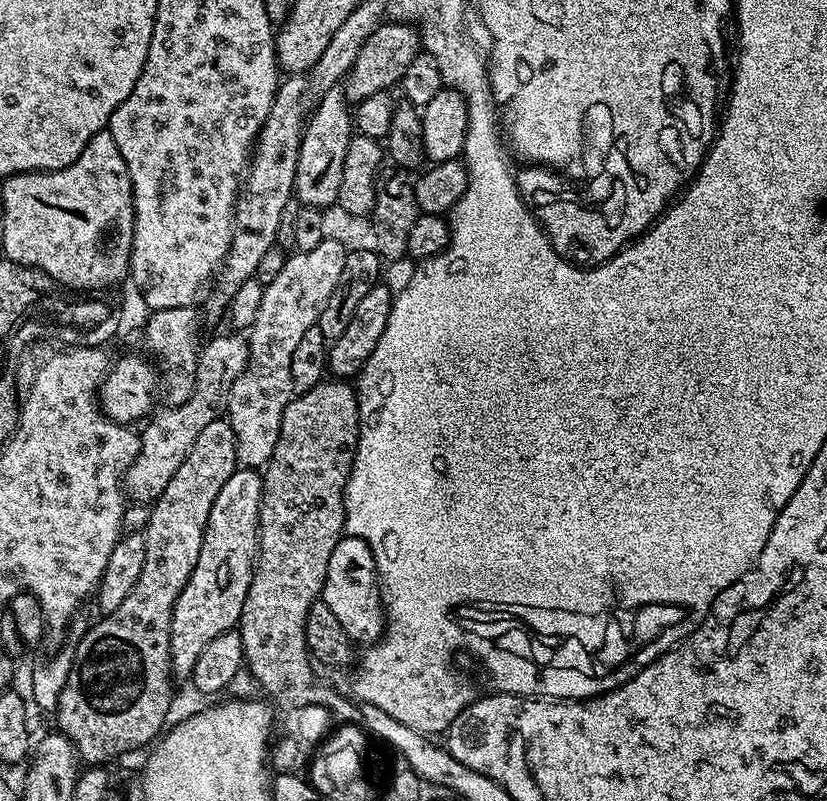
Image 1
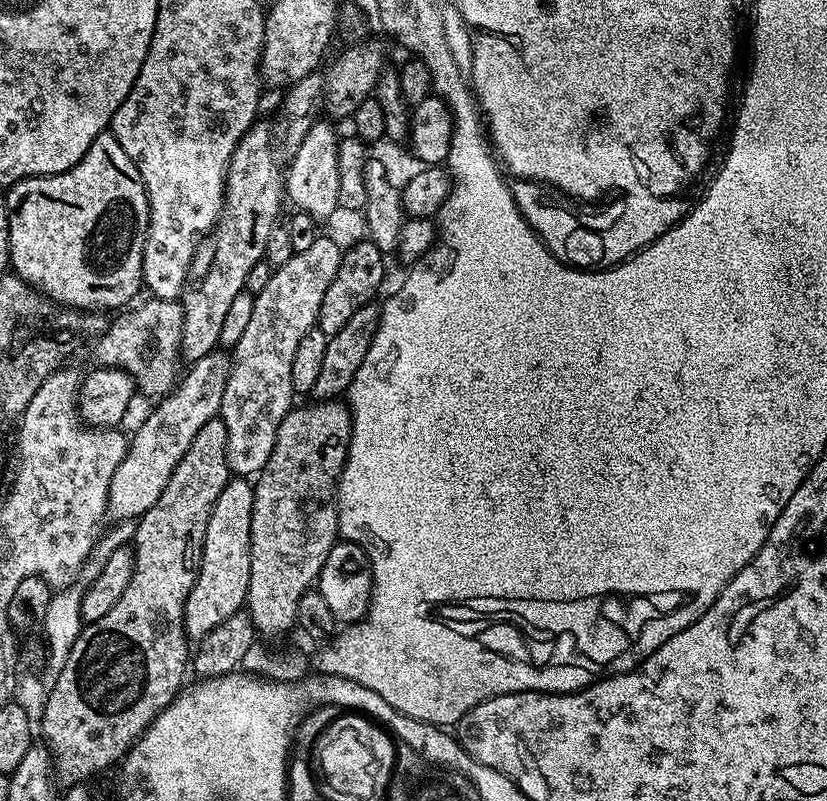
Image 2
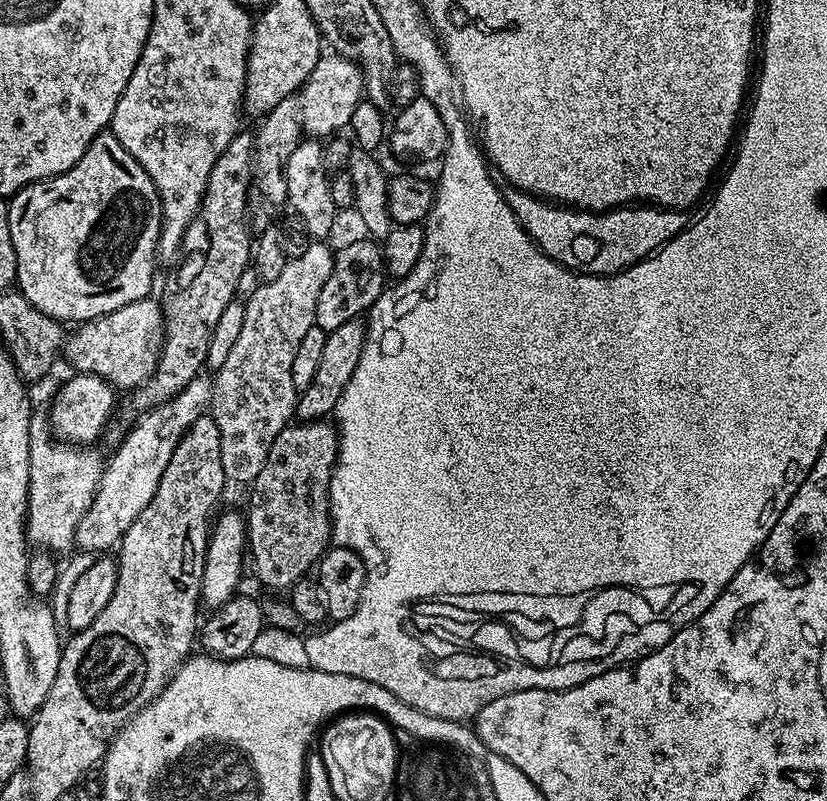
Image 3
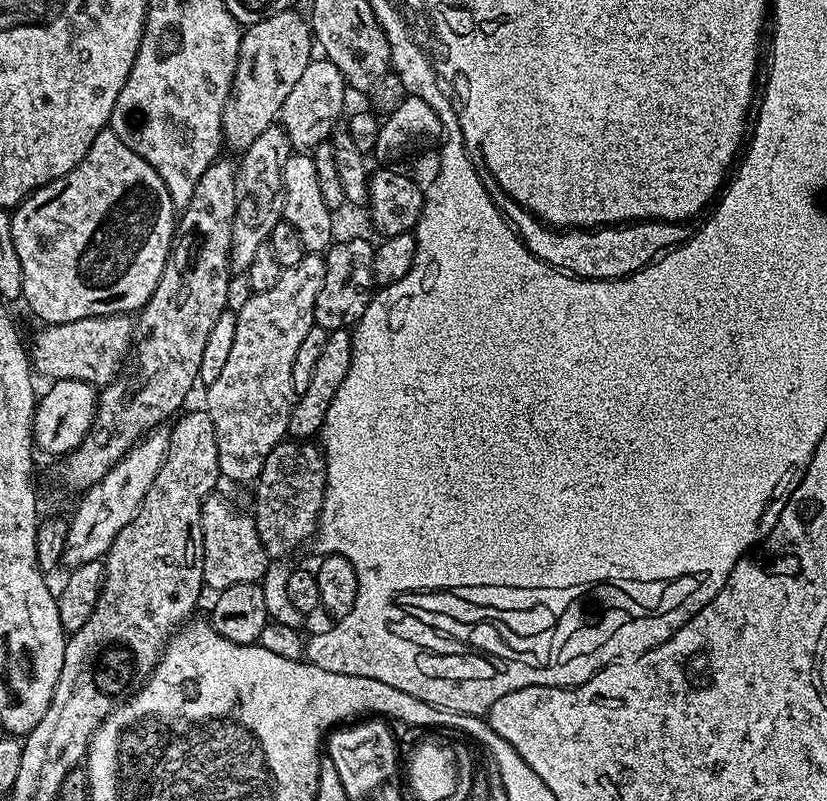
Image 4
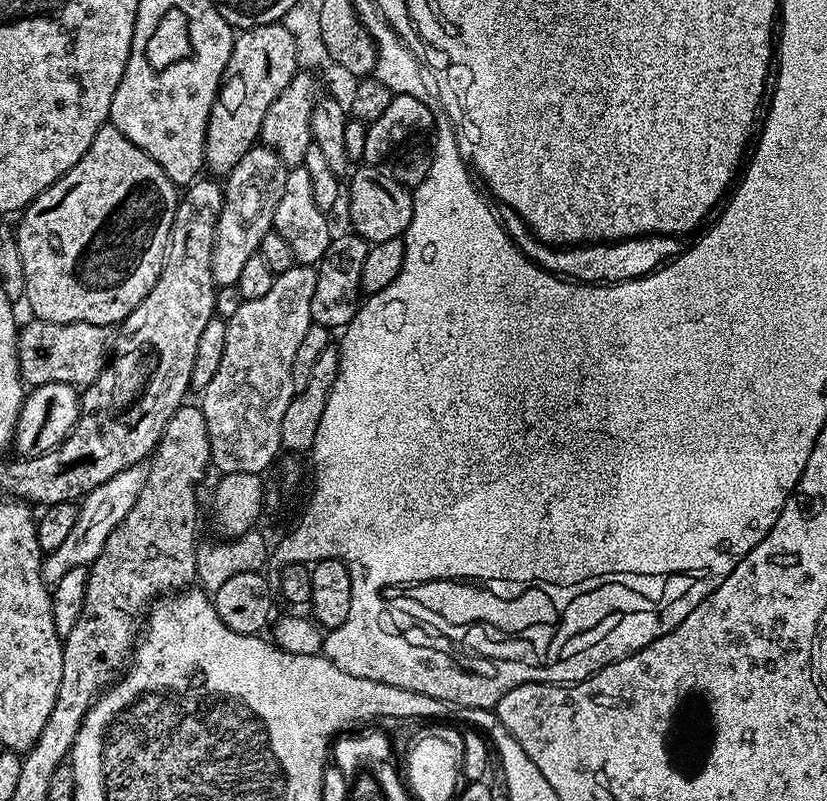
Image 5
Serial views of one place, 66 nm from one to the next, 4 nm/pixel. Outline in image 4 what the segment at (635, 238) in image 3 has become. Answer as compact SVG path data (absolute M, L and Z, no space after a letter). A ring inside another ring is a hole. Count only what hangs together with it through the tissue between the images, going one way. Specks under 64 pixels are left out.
M485 171L482 179L486 186L486 194L490 194L490 202L494 202L494 206L498 206L508 227L516 231L516 235L528 247L530 254L534 254L534 258L546 262L552 268L558 268L561 272L566 272L570 276L578 276L582 280L618 280L632 272L639 272L641 268L657 259L656 240L658 243L664 244L663 246L675 246L684 243L690 235L689 229L684 229L683 223L657 223L654 220L641 220L627 224L605 224L594 228L555 228L553 224L544 223L530 210L526 210L521 204L514 202L514 198L510 198L510 194L506 194L502 190L502 186L498 186L498 178L494 178L494 174Z

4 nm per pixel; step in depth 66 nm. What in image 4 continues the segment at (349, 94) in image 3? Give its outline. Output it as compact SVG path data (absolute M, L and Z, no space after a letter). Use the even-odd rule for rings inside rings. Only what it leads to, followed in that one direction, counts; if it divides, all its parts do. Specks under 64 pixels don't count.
M314 58L310 61L306 70L302 70L302 78L298 78L294 90L290 90L287 95L286 102L282 102L278 117L279 127L288 135L288 143L293 149L311 150L329 139L337 123L335 120L345 115L344 92L344 76L338 66L334 66L334 62L327 58Z

